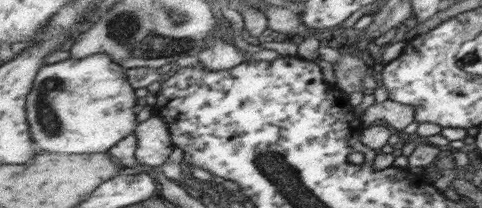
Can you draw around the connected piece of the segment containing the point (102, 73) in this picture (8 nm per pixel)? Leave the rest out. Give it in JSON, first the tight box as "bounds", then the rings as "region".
{"bounds":[26,53,139,154],"region":[[[99,53],[83,58],[83,60],[63,60],[57,64],[49,64],[43,66],[43,72],[39,72],[39,80],[35,80],[35,86],[30,88],[31,94],[26,96],[26,115],[28,116],[32,139],[39,140],[39,148],[47,150],[47,152],[57,152],[57,154],[85,154],[85,152],[107,152],[111,146],[115,146],[121,138],[125,138],[128,134],[133,134],[136,126],[139,125],[135,120],[137,108],[134,108],[137,102],[135,97],[135,88],[131,87],[131,83],[126,76],[126,68],[117,64],[117,61],[111,60],[109,55]]]}

